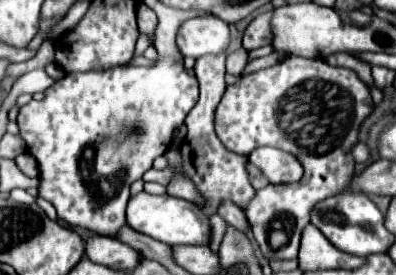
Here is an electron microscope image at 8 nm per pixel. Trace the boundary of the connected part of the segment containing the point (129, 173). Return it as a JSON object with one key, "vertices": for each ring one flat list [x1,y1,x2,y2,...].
{"vertices":[[157,57,153,65,147,67,115,67,115,69,107,69,107,71,89,71,89,73,73,73,73,75,65,75,63,79,55,81,55,85,51,85,45,91,45,99,43,101,31,101,27,105,23,105,19,109,19,129,21,129,21,137,27,143,29,153,37,159,39,163,39,197,47,199,49,203,53,203,53,207,57,209,59,219,67,221,69,225,77,225,77,227,85,227,91,231,97,231,99,235,107,235,107,237,115,237,115,233,125,225,125,209,127,209,127,201,129,201,129,187,133,181,141,179,143,173,153,165,153,161,163,155,173,139,173,131,179,129,179,125,185,121,187,113,193,109,193,105,197,103,199,97,199,87,197,87,197,79,187,75,185,67,175,59,175,57]]}

